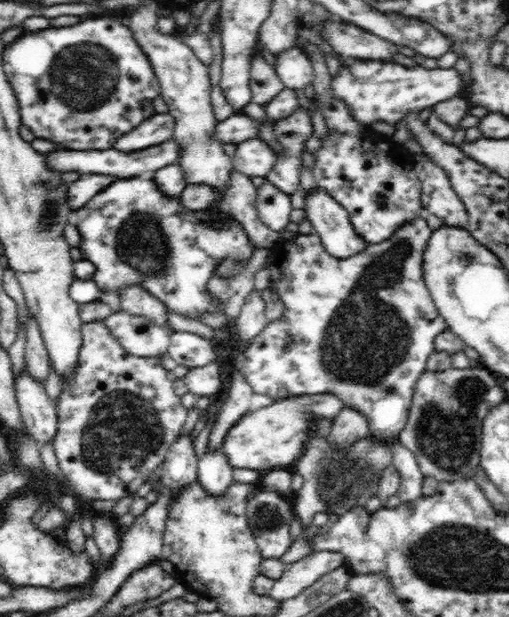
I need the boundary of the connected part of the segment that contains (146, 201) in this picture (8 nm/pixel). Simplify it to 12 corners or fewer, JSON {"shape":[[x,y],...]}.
{"shape":[[153,176],[75,212],[100,291],[140,285],[187,319],[221,313],[216,259],[253,257]]}

